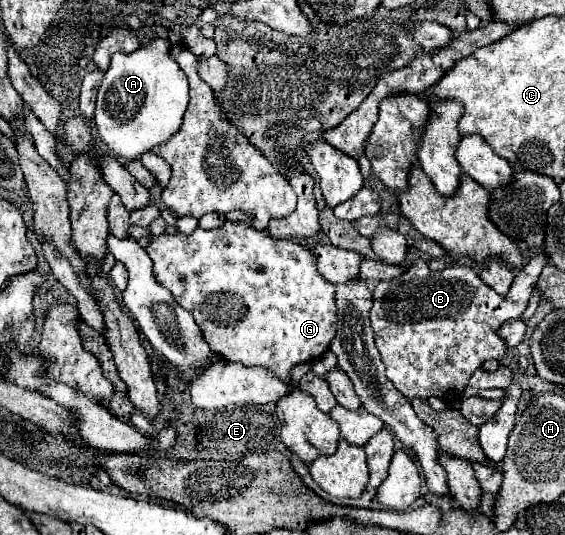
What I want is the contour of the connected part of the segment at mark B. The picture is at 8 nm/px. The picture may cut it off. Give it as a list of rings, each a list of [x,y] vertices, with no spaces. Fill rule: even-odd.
[[[546,254],[530,258],[506,296],[490,290],[470,266],[448,266],[432,272],[424,260],[416,260],[398,280],[380,282],[372,292],[370,322],[388,378],[398,392],[406,398],[436,396],[444,402],[460,398],[470,376],[486,360],[500,360],[506,354],[508,346],[498,330],[504,322],[524,314],[544,266]]]

